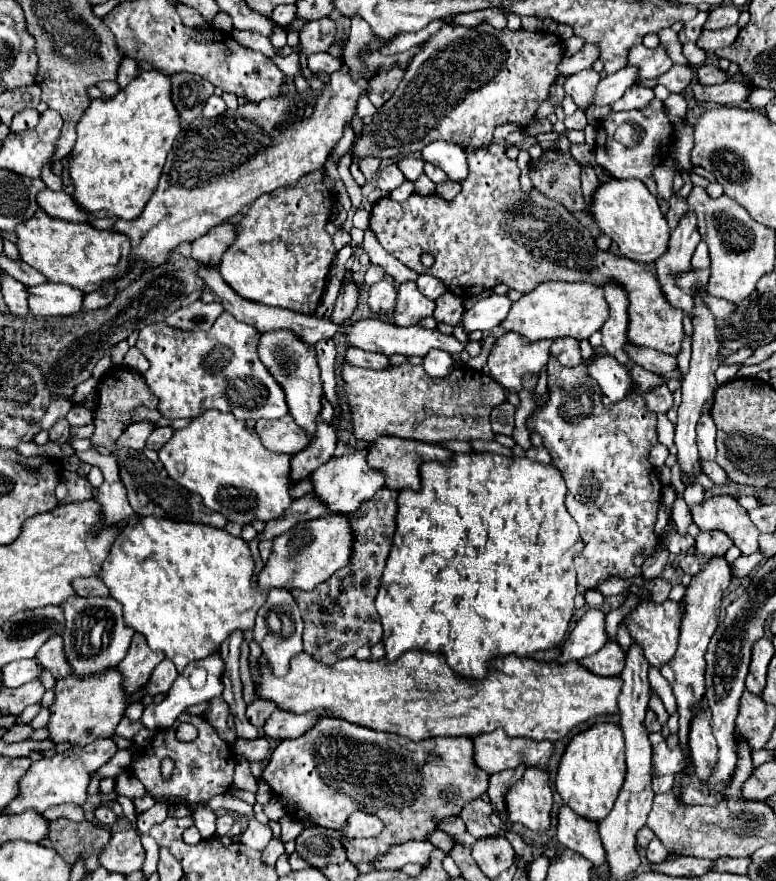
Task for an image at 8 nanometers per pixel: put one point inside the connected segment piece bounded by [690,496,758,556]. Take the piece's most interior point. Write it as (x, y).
(724, 513)

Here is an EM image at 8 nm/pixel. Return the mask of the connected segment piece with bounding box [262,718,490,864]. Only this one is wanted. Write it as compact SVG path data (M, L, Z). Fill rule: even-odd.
M322 718L318 726L314 726L300 738L282 740L272 752L262 778L276 796L288 800L288 814L300 822L314 822L318 826L338 830L346 824L348 816L354 810L376 814L384 822L384 830L378 836L354 838L344 842L348 860L354 864L362 864L372 862L374 858L378 858L378 854L386 854L386 850L390 850L390 846L396 846L396 842L428 840L430 834L438 830L438 822L450 816L458 816L464 804L474 802L488 792L490 774L476 766L472 738L428 738L414 742L398 734L370 730L342 718Z

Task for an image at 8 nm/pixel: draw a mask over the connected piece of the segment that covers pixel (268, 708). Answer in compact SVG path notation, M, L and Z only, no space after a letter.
M256 698L256 702L252 702L252 704L246 708L246 718L248 718L256 728L260 728L274 710L278 710L278 706L276 706L274 702L264 700L264 698Z

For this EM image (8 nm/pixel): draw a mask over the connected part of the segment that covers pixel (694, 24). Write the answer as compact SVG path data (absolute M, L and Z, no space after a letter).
M698 12L696 18L692 18L690 22L686 22L686 24L684 24L684 30L678 32L678 40L680 40L682 44L686 44L686 42L696 42L696 40L700 38L702 30L704 30L706 16L708 16L708 12Z

